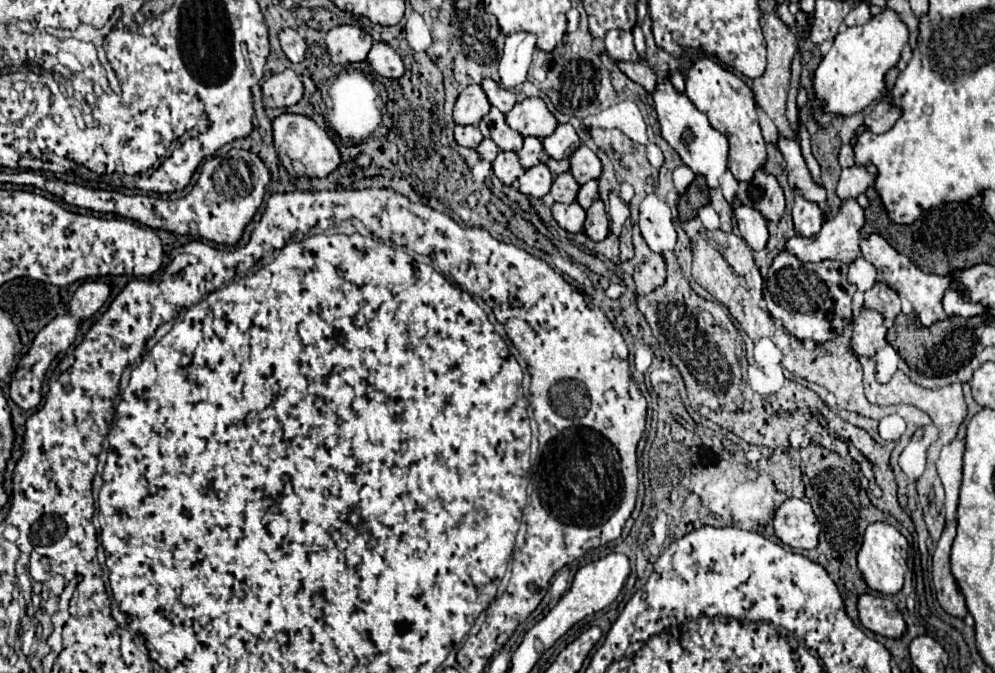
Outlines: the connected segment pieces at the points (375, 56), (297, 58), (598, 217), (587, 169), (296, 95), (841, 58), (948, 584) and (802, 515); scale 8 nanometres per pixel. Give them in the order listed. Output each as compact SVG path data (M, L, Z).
M384 42L372 46L372 50L368 52L368 64L372 66L372 70L376 70L386 78L400 78L404 74L402 58L394 48L390 48Z
M284 28L280 32L280 46L282 46L284 54L290 58L290 62L294 62L294 64L302 62L306 56L306 50L308 50L306 40L300 36L298 30L292 30L292 28Z
M596 198L594 204L586 210L584 232L586 232L592 240L596 240L596 242L604 240L604 238L610 234L610 220L608 220L604 202L602 202L600 198Z
M580 146L572 158L570 158L572 166L570 166L570 174L576 178L578 184L586 184L592 178L600 178L602 174L602 164L600 158L588 148L588 146Z
M284 70L280 74L272 74L270 80L262 84L262 100L270 108L290 108L298 104L304 96L302 80L292 72Z
M884 8L878 16L872 16L870 22L846 28L840 32L830 48L830 52L822 58L814 76L814 100L826 100L828 106L824 110L832 114L852 116L866 106L870 106L886 88L886 72L896 66L902 56L904 46L908 44L910 32L906 22L898 12Z
M952 520L950 524L946 524L942 538L938 540L936 552L934 552L934 562L932 562L932 580L934 580L934 588L936 588L936 598L940 602L940 606L958 618L964 618L966 614L966 600L956 584L956 578L952 576L950 570L950 548L954 544L956 538L956 520Z
M788 498L774 514L774 532L796 550L812 550L818 546L820 524L807 500Z

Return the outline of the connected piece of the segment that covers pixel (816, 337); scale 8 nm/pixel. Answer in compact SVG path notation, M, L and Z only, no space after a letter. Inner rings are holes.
M782 250L774 258L766 276L764 300L768 304L768 312L798 340L812 340L816 344L834 340L852 322L852 296L856 286L848 282L846 274L848 264L844 262L822 260L816 264L802 264L794 254Z

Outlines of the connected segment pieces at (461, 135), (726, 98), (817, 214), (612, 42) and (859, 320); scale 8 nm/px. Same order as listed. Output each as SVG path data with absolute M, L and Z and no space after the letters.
M456 126L454 130L454 138L460 146L470 146L476 148L482 142L482 132L478 126Z
M696 56L686 70L686 96L692 100L692 104L706 114L710 126L714 130L720 130L728 138L730 152L728 152L728 166L736 180L752 180L752 174L764 164L766 160L766 144L760 134L758 116L752 92L748 86L736 78L730 70L722 68L716 60L708 56Z
M794 188L794 208L792 208L792 216L794 216L794 228L800 236L814 236L820 232L824 220L826 220L826 212L816 204L806 200L798 188Z
M608 30L606 38L604 38L604 44L606 44L606 50L608 50L610 58L614 58L616 62L632 60L632 56L636 54L632 32L624 32L624 30Z
M860 308L858 316L854 316L854 332L850 340L854 354L872 358L886 344L884 316L872 308Z

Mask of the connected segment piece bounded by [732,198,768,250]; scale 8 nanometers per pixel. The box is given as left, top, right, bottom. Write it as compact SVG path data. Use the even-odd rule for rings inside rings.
M734 198L732 206L734 206L734 216L738 220L738 230L740 230L742 238L754 250L762 250L766 246L766 240L768 240L768 228L766 228L764 216L754 208L744 206L738 198Z

